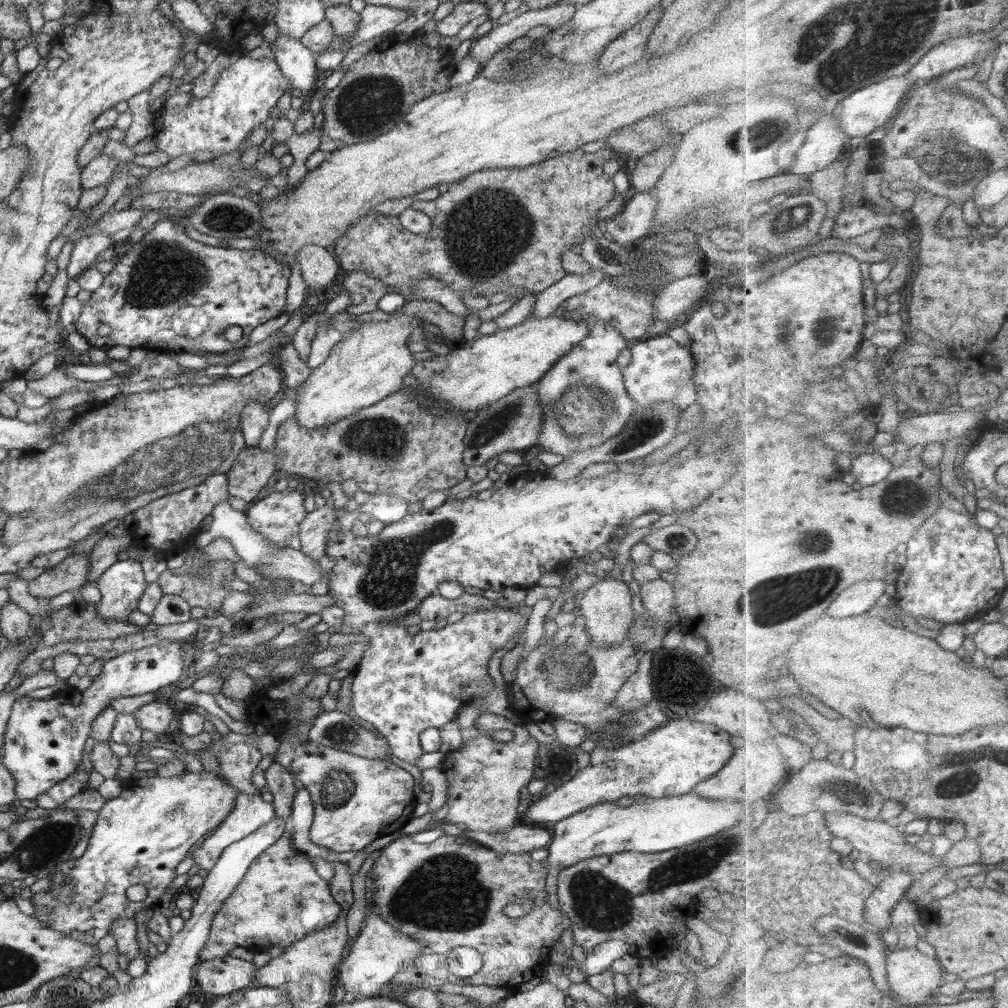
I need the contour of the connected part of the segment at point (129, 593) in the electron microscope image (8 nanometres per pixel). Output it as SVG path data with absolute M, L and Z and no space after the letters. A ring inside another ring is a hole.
M118 560L96 579L96 588L102 596L96 603L97 616L124 621L136 610L146 587L143 569L137 561Z

